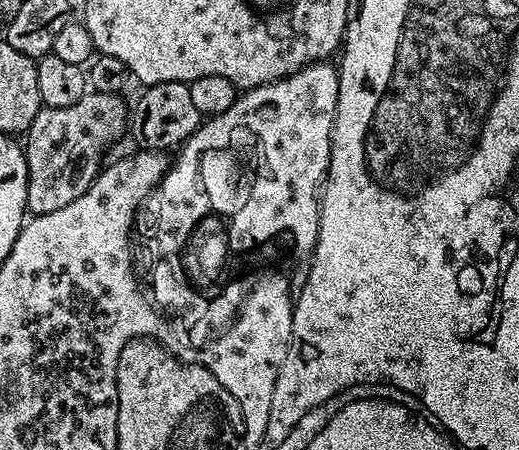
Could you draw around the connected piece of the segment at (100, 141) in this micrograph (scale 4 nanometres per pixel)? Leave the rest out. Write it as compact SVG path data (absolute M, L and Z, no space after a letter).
M89 92L78 104L69 104L66 108L41 105L38 116L34 116L26 131L28 142L23 143L28 169L26 204L29 215L58 212L58 208L74 204L93 180L101 177L106 162L104 153L123 134L125 137L130 126L130 106L122 99L120 94Z

